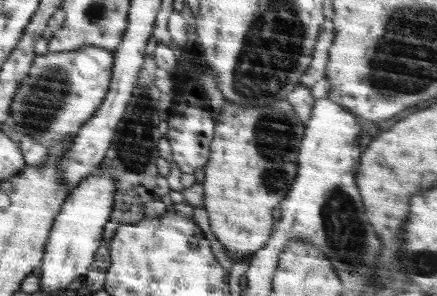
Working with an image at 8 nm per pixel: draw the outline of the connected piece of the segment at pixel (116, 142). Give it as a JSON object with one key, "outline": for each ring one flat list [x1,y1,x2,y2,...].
{"outline":[[145,51,145,59,137,76,136,86,132,91,131,101,128,102,127,110,118,123,114,138,106,151,104,160,99,164,99,172,111,172,115,178,115,193,110,220,104,226,100,248,96,250,96,258,92,267,100,272,107,272,111,266,110,241,120,226,134,224,138,220,146,218,142,205,153,200,163,200,168,197,171,189,166,177,162,176,157,169,156,161,158,154,158,140,161,135,158,123,158,98,160,89,154,85,154,79,159,69,152,55]]}

